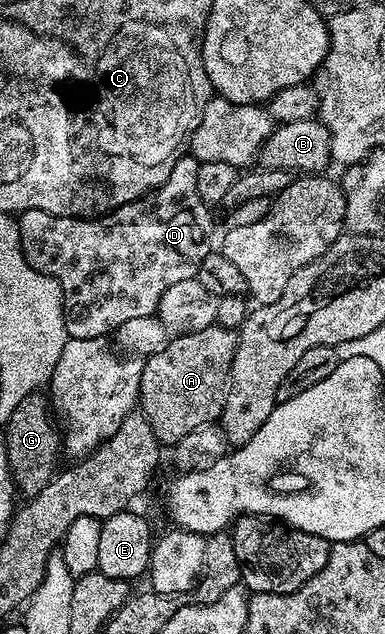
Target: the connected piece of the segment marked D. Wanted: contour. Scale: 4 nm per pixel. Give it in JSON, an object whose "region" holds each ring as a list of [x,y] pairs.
{"region":[[[191,154],[178,155],[175,166],[167,178],[158,188],[154,188],[148,196],[142,196],[140,200],[124,204],[110,212],[107,216],[100,218],[78,218],[76,216],[52,216],[43,210],[27,210],[20,213],[19,223],[21,225],[21,249],[25,255],[25,260],[36,272],[57,281],[61,286],[63,299],[65,302],[65,335],[69,340],[87,340],[90,342],[100,341],[100,336],[116,333],[118,328],[123,327],[132,320],[144,320],[152,317],[157,311],[159,302],[163,294],[171,286],[192,281],[196,277],[197,271],[201,268],[203,261],[211,255],[209,239],[213,236],[213,216],[210,205],[199,198],[199,162]]]}

